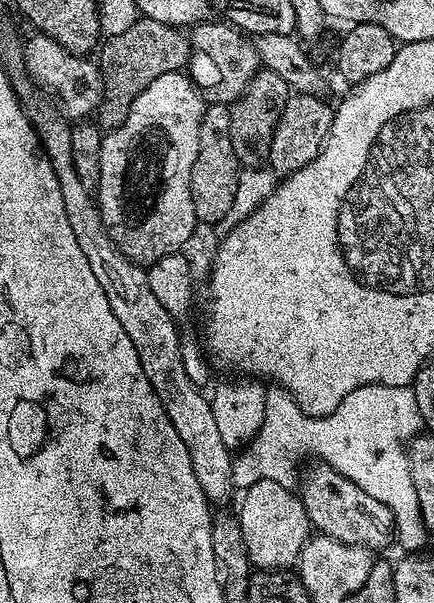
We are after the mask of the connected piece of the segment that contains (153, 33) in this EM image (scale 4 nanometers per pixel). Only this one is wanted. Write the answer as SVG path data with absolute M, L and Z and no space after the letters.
M139 17L123 33L110 36L98 48L98 55L101 98L97 108L97 123L104 132L109 132L117 129L125 117L129 117L133 101L137 101L137 97L141 97L141 93L145 93L145 89L157 81L157 77L162 77L164 73L183 71L190 64L191 40L178 27Z

